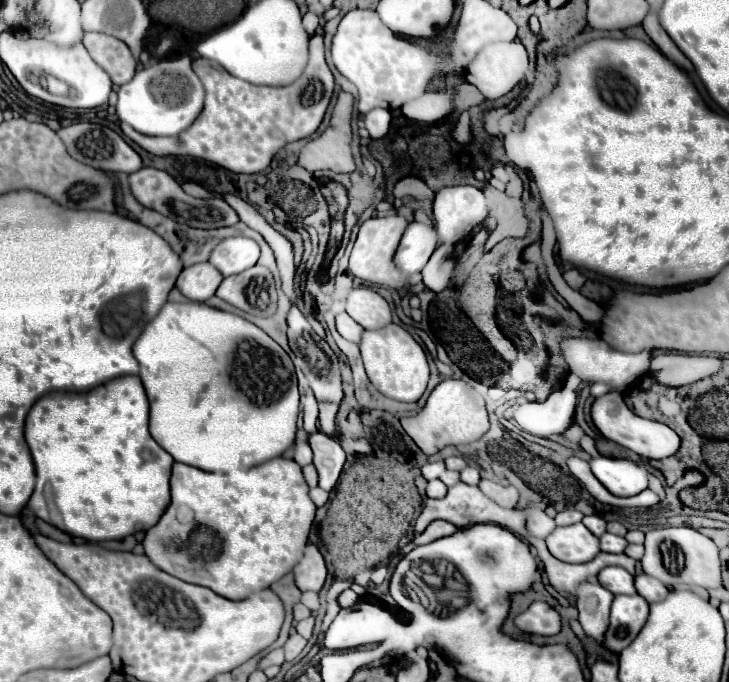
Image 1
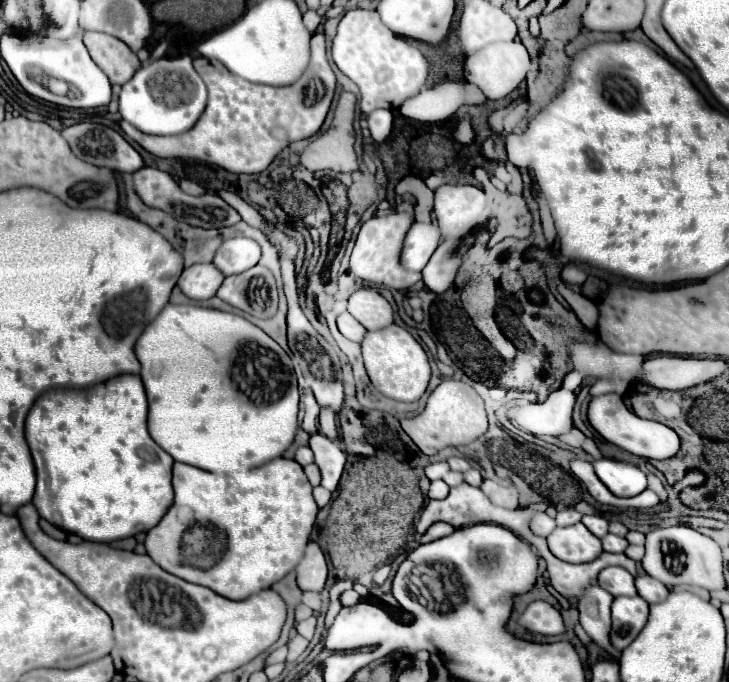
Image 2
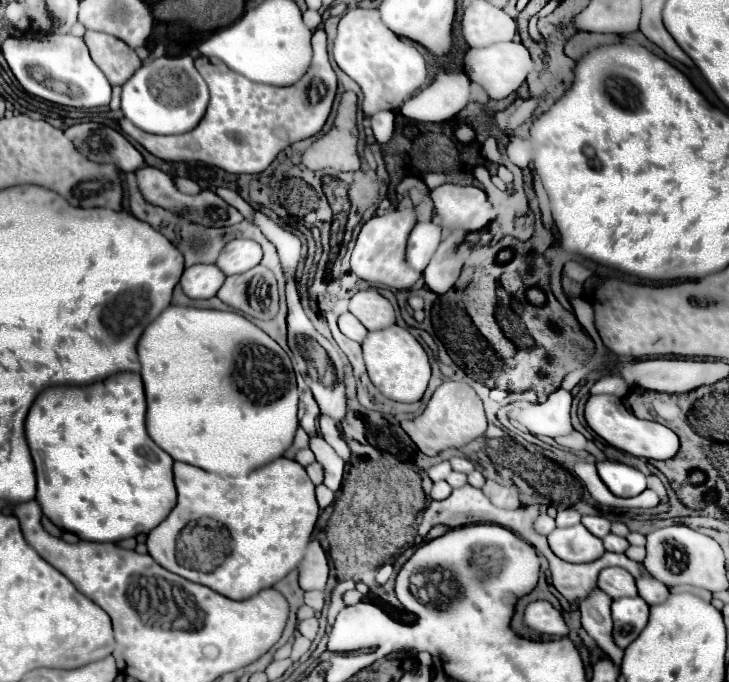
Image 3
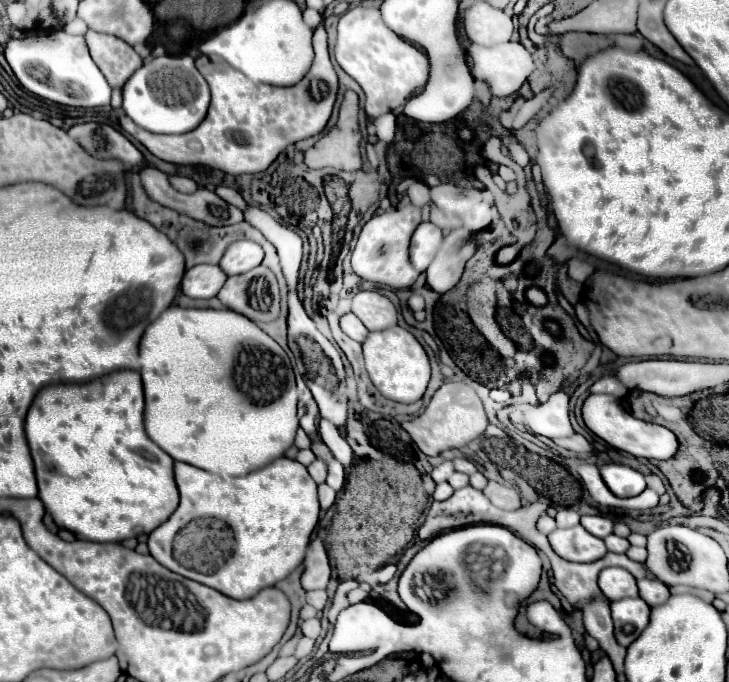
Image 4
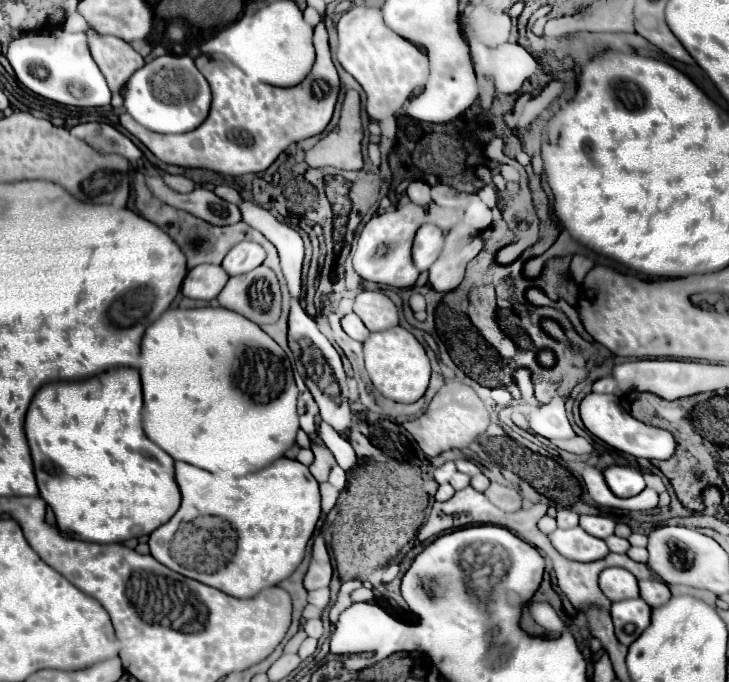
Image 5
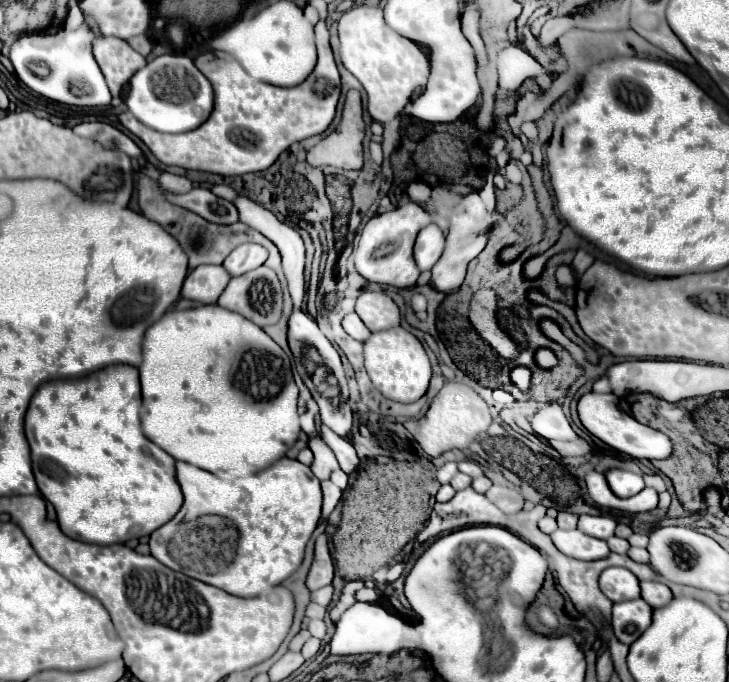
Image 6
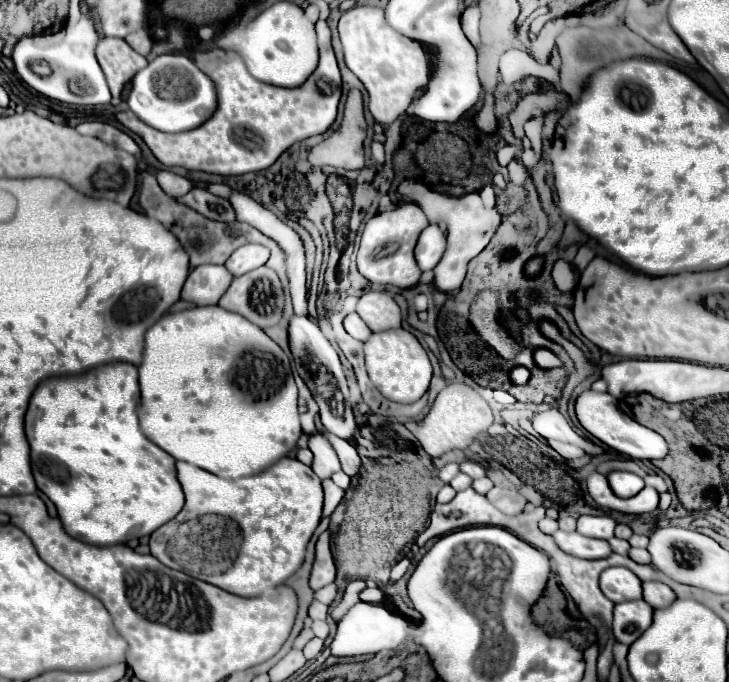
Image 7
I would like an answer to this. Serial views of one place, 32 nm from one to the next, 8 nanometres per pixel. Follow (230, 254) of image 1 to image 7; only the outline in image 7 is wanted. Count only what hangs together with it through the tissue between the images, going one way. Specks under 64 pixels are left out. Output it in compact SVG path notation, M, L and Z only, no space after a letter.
M244 244L238 250L232 252L232 256L226 260L226 268L232 276L242 276L246 272L252 272L266 264L270 252L262 244Z

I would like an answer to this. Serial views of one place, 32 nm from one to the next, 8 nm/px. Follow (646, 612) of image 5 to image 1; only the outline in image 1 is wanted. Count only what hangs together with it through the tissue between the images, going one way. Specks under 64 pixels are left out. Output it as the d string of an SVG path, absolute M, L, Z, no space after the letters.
M616 596L612 602L610 628L606 632L606 646L612 652L622 652L642 630L648 618L648 602L642 596Z

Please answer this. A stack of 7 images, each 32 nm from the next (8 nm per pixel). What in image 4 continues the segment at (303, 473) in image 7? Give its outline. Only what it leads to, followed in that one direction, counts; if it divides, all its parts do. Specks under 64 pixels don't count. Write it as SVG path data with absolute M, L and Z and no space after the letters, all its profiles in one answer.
M282 456L256 472L232 476L226 472L210 474L186 462L176 462L174 474L180 490L180 506L148 538L150 554L156 560L164 560L164 556L168 556L172 536L176 536L176 532L186 526L188 520L194 520L196 516L212 516L228 522L236 536L236 548L226 560L224 568L216 570L212 576L192 572L192 580L212 586L214 590L236 600L244 600L284 580L302 564L306 546L320 516L318 486L308 474L306 466Z

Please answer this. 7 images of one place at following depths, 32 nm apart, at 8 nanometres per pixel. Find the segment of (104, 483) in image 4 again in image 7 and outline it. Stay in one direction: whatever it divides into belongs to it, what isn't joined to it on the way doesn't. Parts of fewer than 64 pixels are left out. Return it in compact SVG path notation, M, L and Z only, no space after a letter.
M114 362L114 364L104 364L104 366L96 366L90 368L82 374L76 376L52 376L48 380L42 380L38 384L38 388L34 390L32 398L30 398L30 408L26 412L26 436L30 442L30 458L32 458L32 474L36 480L36 486L56 504L58 508L58 516L66 528L66 532L82 542L88 544L96 544L96 546L112 546L112 544L126 544L132 538L142 538L142 536L150 536L156 528L160 528L162 524L166 524L168 520L172 520L180 508L184 506L184 494L180 488L180 482L176 478L176 460L164 452L162 448L158 448L156 444L152 444L140 430L138 426L138 398L140 398L140 388L138 388L138 370L134 364L128 362Z

